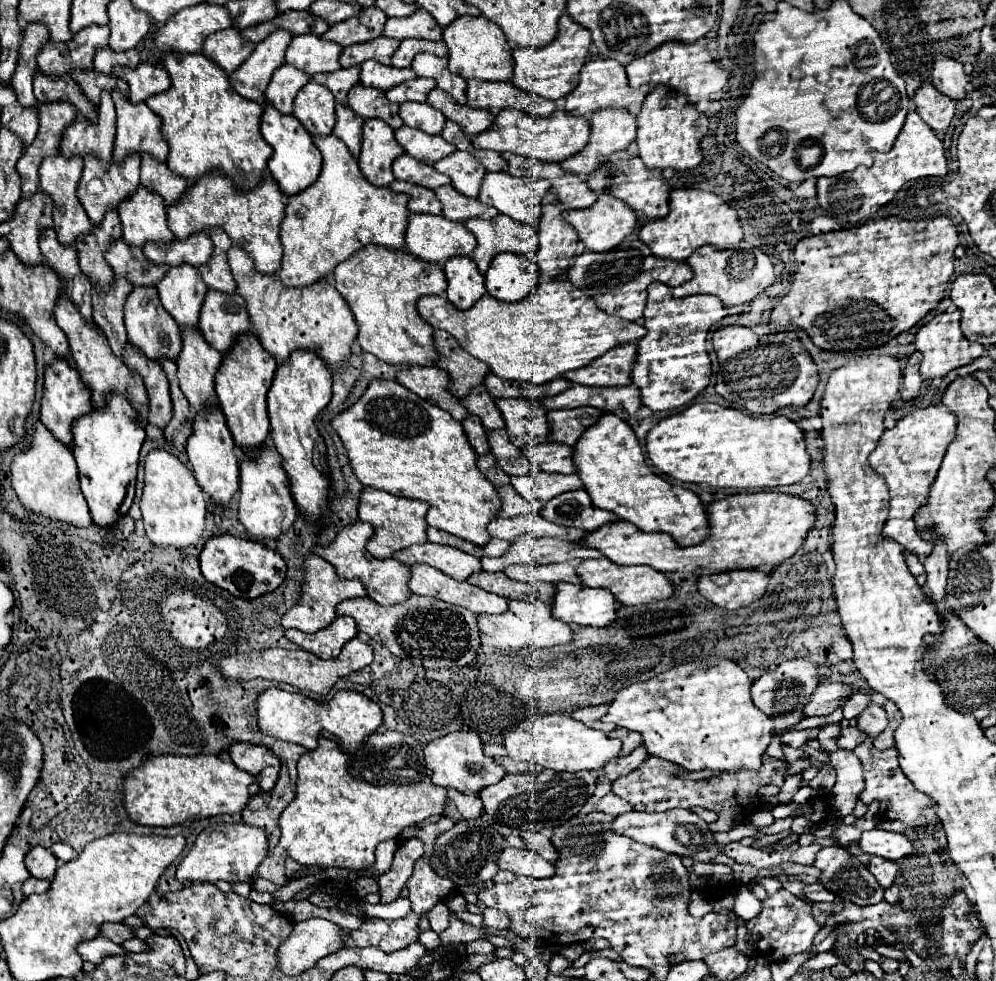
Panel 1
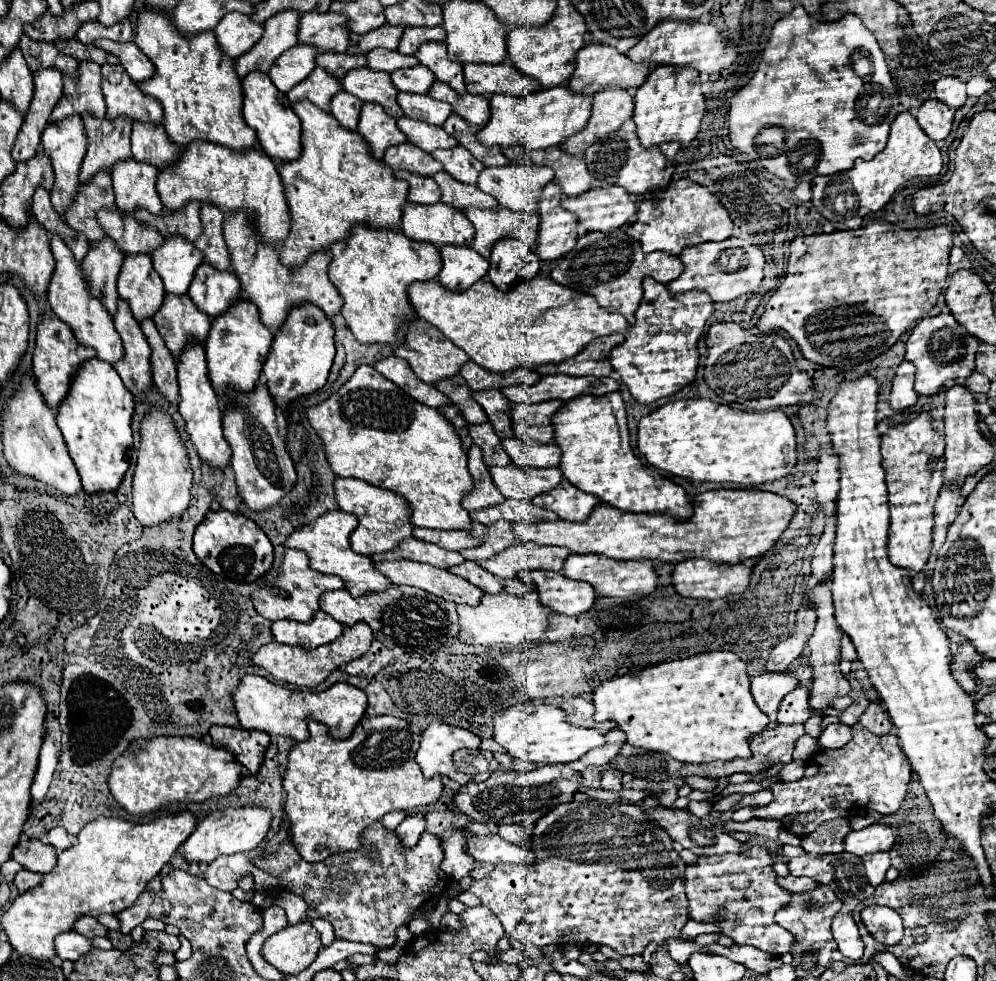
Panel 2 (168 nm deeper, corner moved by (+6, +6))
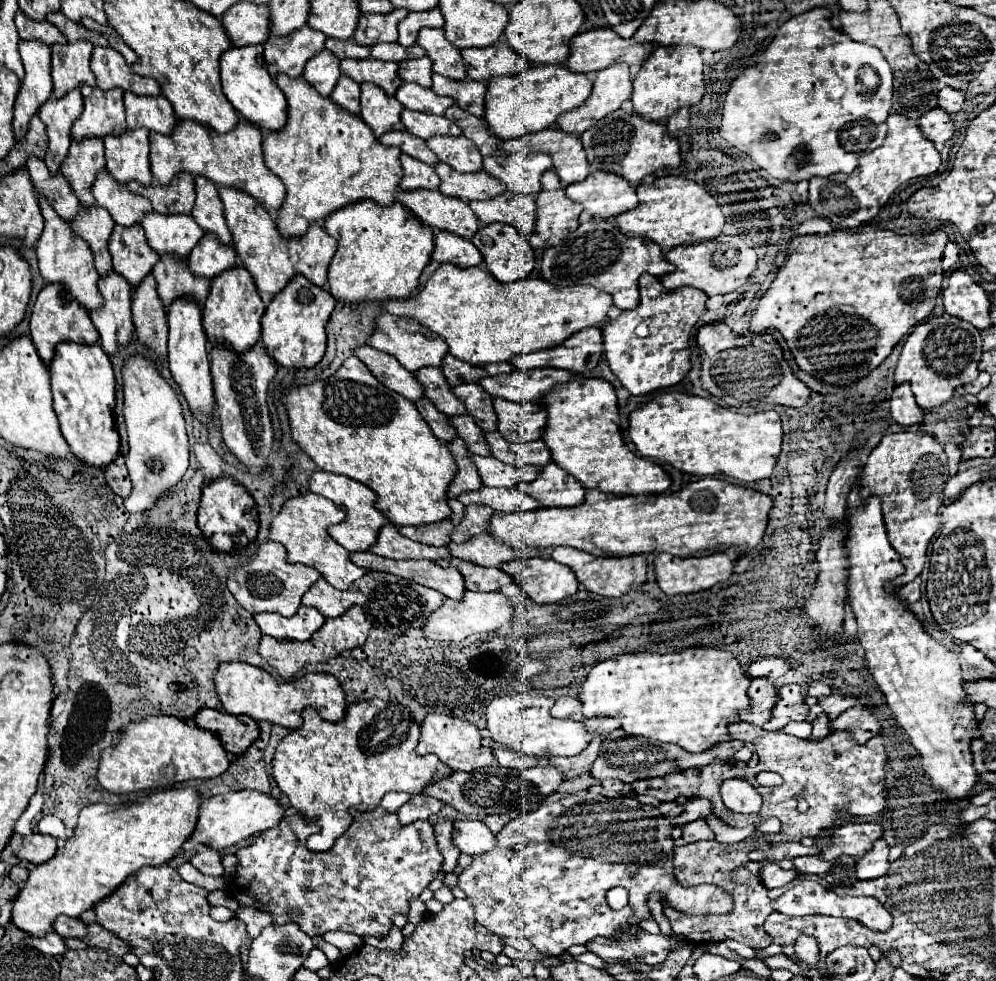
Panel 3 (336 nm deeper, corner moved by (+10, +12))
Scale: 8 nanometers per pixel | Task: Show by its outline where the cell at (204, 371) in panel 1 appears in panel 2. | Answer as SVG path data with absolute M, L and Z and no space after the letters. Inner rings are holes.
M166 296L162 308L154 316L154 324L170 354L178 362L178 356L184 352L186 344L192 340L202 344L206 342L212 320L204 312L198 312L188 296Z

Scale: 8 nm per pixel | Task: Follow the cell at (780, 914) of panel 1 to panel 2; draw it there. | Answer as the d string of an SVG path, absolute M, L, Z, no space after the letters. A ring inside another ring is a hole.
M752 846L740 854L722 854L722 856L702 856L696 864L686 866L686 896L688 896L688 916L698 922L714 922L714 916L720 914L722 906L726 914L720 914L722 934L730 936L734 944L750 944L768 952L772 956L782 956L790 952L794 936L774 922L774 914L790 904L792 894L778 886L776 874L772 868L772 854L762 846ZM744 876L748 880L746 888L736 888L734 878Z

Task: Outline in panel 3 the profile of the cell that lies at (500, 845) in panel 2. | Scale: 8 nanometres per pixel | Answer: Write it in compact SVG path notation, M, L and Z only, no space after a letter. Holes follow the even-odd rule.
M456 820L452 832L454 846L464 854L482 854L496 846L496 836L480 820Z

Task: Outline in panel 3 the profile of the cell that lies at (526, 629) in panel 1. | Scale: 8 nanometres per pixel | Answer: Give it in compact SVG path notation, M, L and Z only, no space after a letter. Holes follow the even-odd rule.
M464 592L462 600L444 600L444 604L428 616L422 626L422 632L430 640L438 642L462 642L464 638L476 632L494 632L504 624L512 622L512 602L500 592Z

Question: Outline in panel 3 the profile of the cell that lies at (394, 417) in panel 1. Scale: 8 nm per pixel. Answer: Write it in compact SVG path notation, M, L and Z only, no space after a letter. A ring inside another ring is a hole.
M350 356L326 380L288 388L282 396L282 404L288 412L292 440L300 446L300 450L320 470L344 474L374 490L376 510L380 510L394 526L432 524L450 516L452 510L446 502L446 486L450 484L450 478L454 478L454 458L446 454L446 444L438 442L438 438L430 434L426 422L422 422L422 416L410 400L386 390L386 386L382 386L370 370L358 362L358 358Z

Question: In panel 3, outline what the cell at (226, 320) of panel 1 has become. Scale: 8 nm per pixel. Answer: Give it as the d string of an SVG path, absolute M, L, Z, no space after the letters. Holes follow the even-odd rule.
M204 234L190 252L188 264L194 274L212 280L218 272L236 266L236 252L232 244L222 244L216 234Z

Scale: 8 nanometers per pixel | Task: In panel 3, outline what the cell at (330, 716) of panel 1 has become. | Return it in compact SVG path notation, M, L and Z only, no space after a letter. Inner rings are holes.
M222 662L214 676L216 694L228 714L246 714L254 718L256 722L268 720L272 724L286 726L288 730L294 730L302 722L302 710L306 706L314 706L322 718L328 722L338 722L344 718L346 700L342 694L342 688L338 686L338 680L330 674L306 674L298 678L296 682L278 682L272 674L266 670L246 664L246 662Z

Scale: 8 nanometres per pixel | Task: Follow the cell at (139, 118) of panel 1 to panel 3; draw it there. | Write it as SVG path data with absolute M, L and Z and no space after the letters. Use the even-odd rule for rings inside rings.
M96 46L92 52L92 72L96 74L98 86L110 90L120 86L122 90L132 90L144 96L158 96L160 84L154 78L144 78L132 72L120 52L110 46Z

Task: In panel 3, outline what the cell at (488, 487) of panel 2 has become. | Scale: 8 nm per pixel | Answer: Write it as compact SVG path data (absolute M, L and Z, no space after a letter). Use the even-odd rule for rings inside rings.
M454 438L446 444L446 448L454 456L456 468L458 468L450 486L448 486L448 498L458 498L462 492L482 488L482 482L478 478L478 472L474 470L474 464L470 462L470 454L468 454L464 442L460 438Z

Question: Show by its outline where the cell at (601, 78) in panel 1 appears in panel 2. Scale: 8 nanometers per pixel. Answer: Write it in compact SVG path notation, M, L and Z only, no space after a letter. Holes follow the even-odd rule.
M588 44L578 50L576 54L576 70L568 82L568 88L574 94L594 94L604 88L638 88L644 84L646 76L650 74L648 64L634 64L624 54L620 54L616 48L604 46L604 44Z

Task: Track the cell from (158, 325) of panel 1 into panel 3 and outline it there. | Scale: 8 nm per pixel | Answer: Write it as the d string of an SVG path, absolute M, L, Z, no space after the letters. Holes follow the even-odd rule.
M134 224L130 228L114 226L108 250L112 254L114 270L128 278L132 286L138 286L142 278L150 274L154 264L158 262L158 254L148 244L140 224Z

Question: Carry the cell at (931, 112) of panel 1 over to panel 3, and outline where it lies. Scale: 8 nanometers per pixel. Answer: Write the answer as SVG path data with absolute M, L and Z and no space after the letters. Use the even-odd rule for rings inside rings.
M934 108L930 114L918 118L918 126L922 134L934 144L944 144L954 136L954 122L942 108Z

